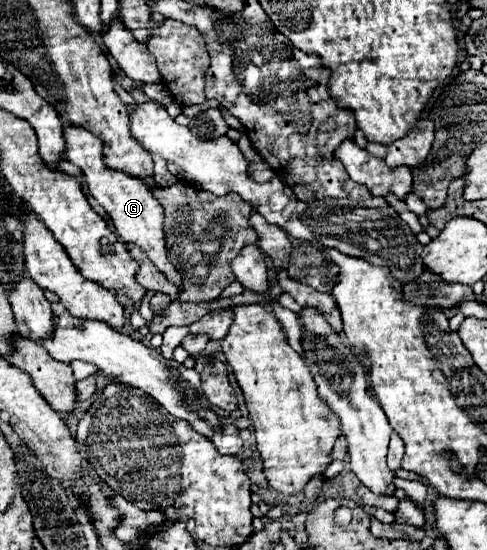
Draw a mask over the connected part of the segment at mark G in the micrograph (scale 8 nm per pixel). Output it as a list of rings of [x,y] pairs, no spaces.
[[[68,126],[64,128],[64,138],[66,138],[66,154],[72,164],[76,164],[88,182],[88,192],[92,198],[108,212],[118,236],[124,242],[132,242],[140,246],[148,258],[154,262],[154,266],[174,284],[182,290],[182,280],[174,264],[168,260],[168,250],[166,250],[166,238],[164,238],[164,210],[160,202],[150,194],[150,188],[140,182],[138,178],[126,176],[124,172],[110,170],[104,166],[104,156],[102,156],[102,142],[90,134],[84,128],[78,126]]]

